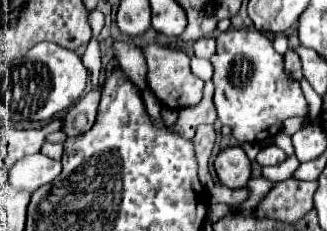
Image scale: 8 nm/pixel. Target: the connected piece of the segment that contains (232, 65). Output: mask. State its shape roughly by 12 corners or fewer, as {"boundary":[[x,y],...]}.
{"boundary":[[260,31],[218,35],[214,105],[238,143],[308,119]]}

